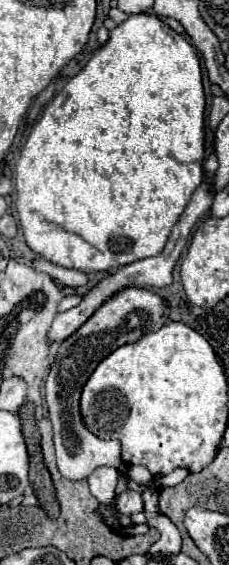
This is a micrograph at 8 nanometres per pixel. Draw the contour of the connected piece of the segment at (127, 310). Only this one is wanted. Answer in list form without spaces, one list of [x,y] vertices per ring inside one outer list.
[[[131,286],[131,288],[119,290],[107,302],[103,302],[95,310],[95,314],[59,346],[55,364],[51,366],[51,372],[45,382],[45,400],[49,406],[49,418],[53,422],[57,468],[67,480],[83,480],[99,466],[117,468],[123,462],[121,442],[101,440],[87,430],[81,418],[81,408],[79,408],[81,390],[103,358],[107,358],[119,346],[137,342],[145,334],[159,330],[167,320],[169,320],[169,310],[161,296],[145,288]]]

